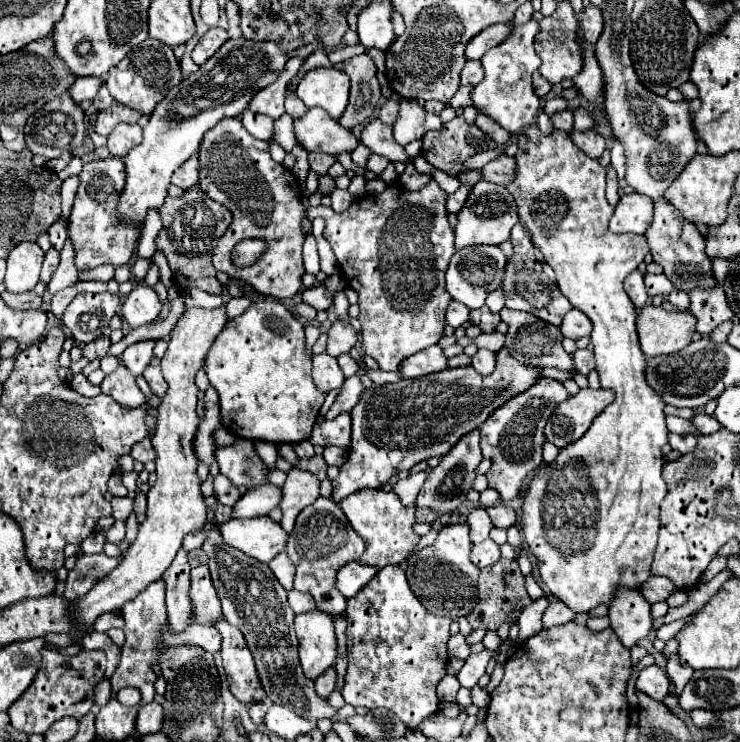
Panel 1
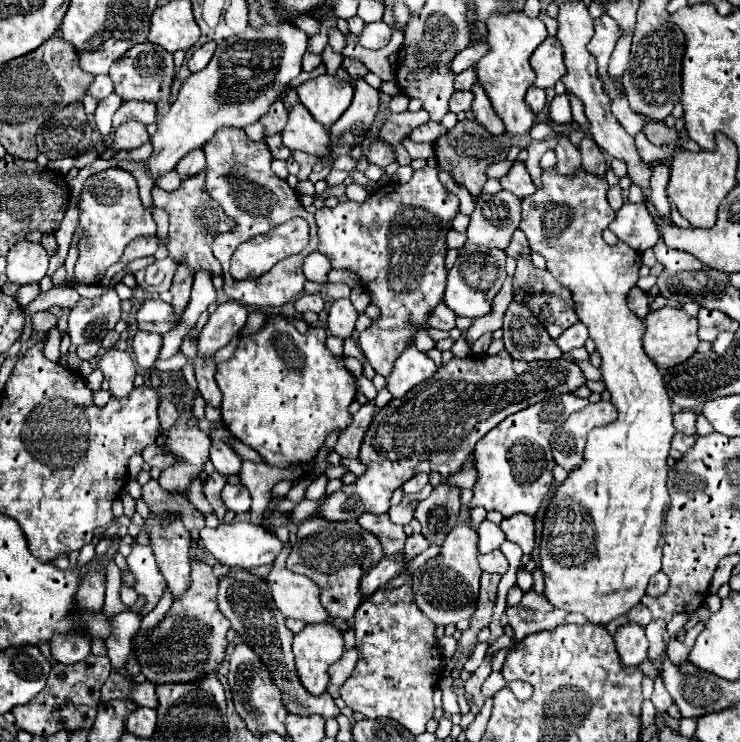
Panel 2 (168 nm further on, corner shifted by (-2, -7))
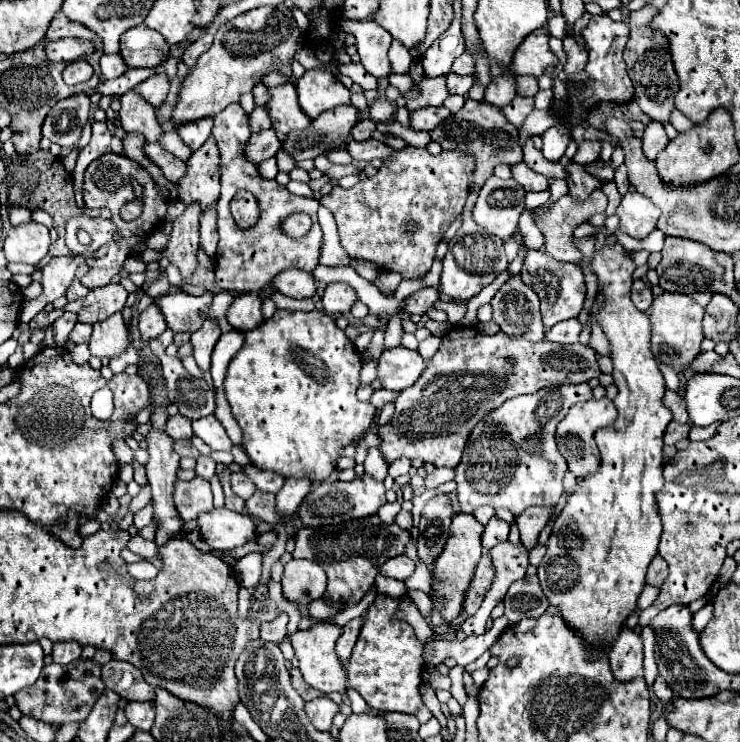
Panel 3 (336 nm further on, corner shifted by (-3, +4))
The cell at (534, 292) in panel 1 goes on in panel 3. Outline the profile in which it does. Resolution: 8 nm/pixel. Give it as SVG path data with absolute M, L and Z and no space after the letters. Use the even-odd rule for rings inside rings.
M527 251L521 277L529 287L533 287L539 293L545 329L551 329L555 323L579 315L585 301L585 281L579 265L557 261L543 251Z

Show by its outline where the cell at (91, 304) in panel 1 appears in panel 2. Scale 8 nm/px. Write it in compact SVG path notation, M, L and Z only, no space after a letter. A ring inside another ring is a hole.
M114 288L104 296L92 300L80 300L68 316L68 334L74 346L88 340L102 342L108 332L114 330L120 320L120 298Z

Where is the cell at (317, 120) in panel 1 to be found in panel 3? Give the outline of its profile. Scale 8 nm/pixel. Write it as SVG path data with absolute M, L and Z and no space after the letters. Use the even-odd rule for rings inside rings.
M287 81L283 85L269 87L269 93L271 99L267 101L267 111L275 131L291 133L291 131L301 131L309 125L309 119L305 117L305 113L301 113L297 105L297 91L293 83Z

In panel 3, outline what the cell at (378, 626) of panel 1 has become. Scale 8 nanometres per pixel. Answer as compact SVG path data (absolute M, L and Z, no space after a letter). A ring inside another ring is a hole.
M377 595L375 601L371 603L365 623L361 627L361 635L355 643L353 655L347 663L347 677L351 687L355 687L361 697L367 701L367 705L375 711L401 711L401 713L415 713L423 701L419 695L419 685L421 685L421 675L423 675L423 643L415 637L413 627L407 625L405 621L395 621L393 613L397 611L397 603L399 599L393 597L385 597L385 595Z

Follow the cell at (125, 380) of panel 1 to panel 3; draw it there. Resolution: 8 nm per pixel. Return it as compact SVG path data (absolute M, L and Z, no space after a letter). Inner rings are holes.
M119 311L109 315L105 321L93 323L89 345L93 345L91 355L97 355L97 357L115 357L127 349L129 331L125 329L125 323Z

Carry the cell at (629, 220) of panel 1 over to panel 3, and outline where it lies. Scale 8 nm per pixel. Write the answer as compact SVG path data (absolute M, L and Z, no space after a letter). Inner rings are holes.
M627 193L617 207L617 215L621 219L619 229L635 239L645 239L657 225L657 217L661 211L639 193Z

